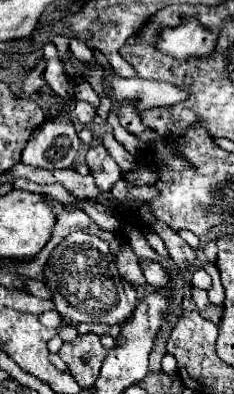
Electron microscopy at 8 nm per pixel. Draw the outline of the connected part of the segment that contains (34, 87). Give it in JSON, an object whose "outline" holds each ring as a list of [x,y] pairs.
{"outline":[[[41,59],[37,67],[30,72],[30,75],[23,83],[22,91],[26,93],[26,95],[30,95],[30,93],[34,93],[34,91],[38,91],[40,87],[45,84],[44,79],[42,78],[43,72],[46,67],[46,60]]]}

